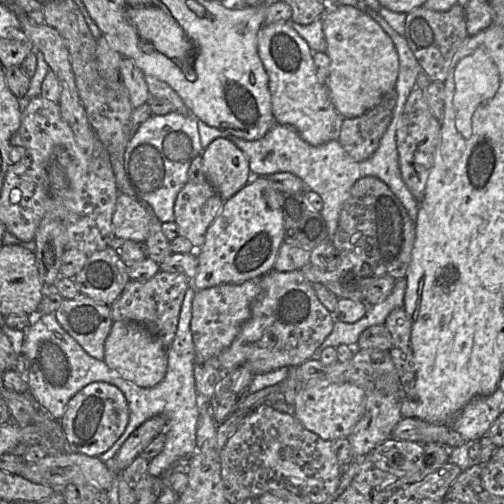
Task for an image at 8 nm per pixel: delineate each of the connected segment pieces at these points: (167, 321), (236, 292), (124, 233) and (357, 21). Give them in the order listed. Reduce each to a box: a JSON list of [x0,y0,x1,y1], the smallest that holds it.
[[110,270,191,359],[190,277,261,363],[112,194,149,242],[321,4,399,118]]

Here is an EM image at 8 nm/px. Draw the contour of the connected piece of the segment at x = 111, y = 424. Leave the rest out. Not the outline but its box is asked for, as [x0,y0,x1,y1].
[60,382,129,457]

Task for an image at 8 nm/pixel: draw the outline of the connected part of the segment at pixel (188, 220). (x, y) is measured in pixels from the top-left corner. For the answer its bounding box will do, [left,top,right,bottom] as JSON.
[174,180,224,249]

